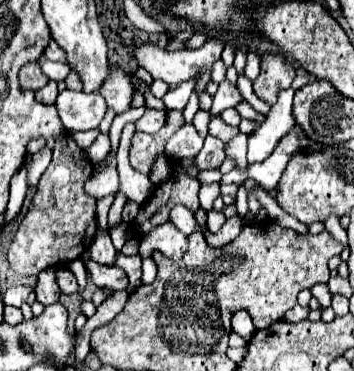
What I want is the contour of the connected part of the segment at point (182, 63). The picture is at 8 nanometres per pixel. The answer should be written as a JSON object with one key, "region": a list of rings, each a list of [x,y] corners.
{"region":[[[219,38],[205,42],[197,50],[175,50],[175,52],[169,52],[169,50],[151,46],[151,44],[141,44],[141,46],[135,48],[135,58],[137,58],[139,66],[143,66],[153,78],[159,78],[167,84],[183,84],[183,82],[195,78],[195,92],[199,96],[199,106],[203,110],[209,110],[211,102],[213,102],[213,96],[207,92],[207,84],[211,82],[211,68],[221,58],[223,46],[225,46],[223,40],[219,40]]]}

